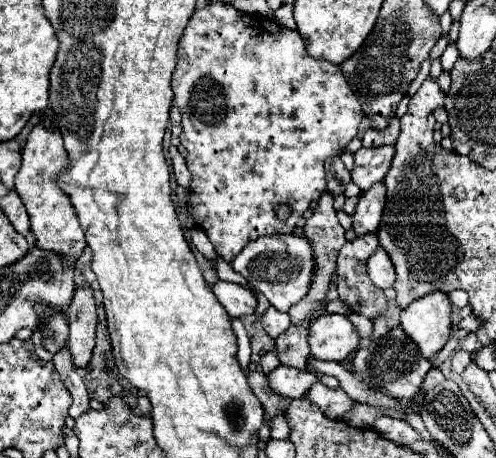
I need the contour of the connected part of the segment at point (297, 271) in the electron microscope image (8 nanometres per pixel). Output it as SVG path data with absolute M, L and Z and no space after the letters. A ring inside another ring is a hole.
M276 234L276 236L262 236L250 242L232 262L232 270L246 276L248 282L262 292L268 302L278 308L280 312L288 312L288 308L300 302L310 288L310 276L314 268L312 260L312 246L306 238L296 234Z

